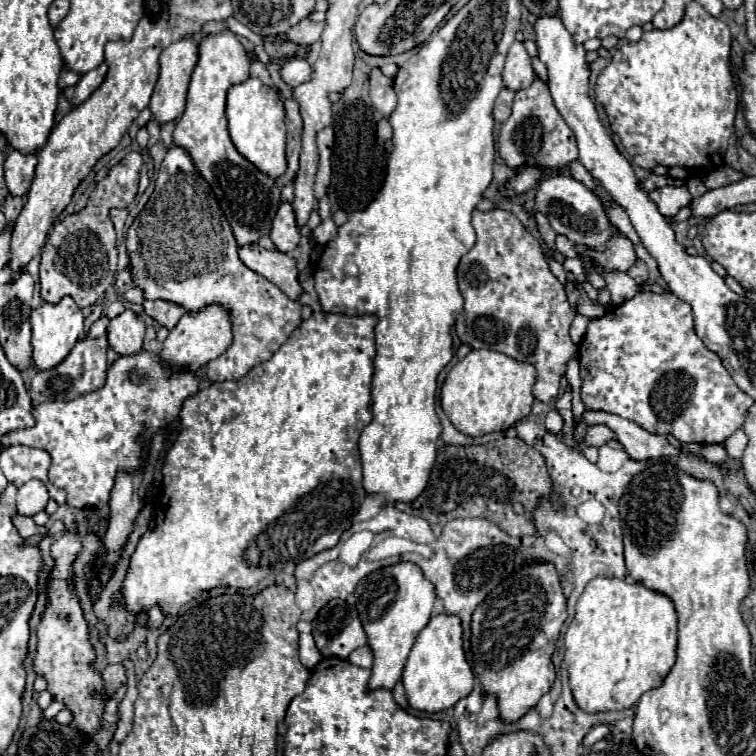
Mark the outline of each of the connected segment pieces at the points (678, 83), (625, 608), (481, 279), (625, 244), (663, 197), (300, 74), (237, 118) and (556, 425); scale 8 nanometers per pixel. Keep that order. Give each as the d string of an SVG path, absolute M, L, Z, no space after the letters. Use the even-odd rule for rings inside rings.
M690 2L686 6L686 14L682 18L682 22L670 30L650 30L650 32L644 32L642 34L642 40L638 42L628 42L624 46L620 46L610 64L600 72L598 80L596 80L596 88L594 88L594 98L598 104L604 106L606 110L606 116L608 116L608 122L610 122L610 130L614 134L618 134L620 138L620 144L624 146L624 150L632 156L632 160L640 166L640 168L646 168L646 170L654 170L658 164L666 166L666 168L672 168L672 166L680 166L684 170L696 170L696 168L702 168L702 170L714 170L718 164L722 164L722 156L726 154L726 148L728 148L728 140L734 132L734 116L736 116L736 108L738 108L738 94L736 94L736 88L734 88L734 78L732 78L732 72L730 72L730 62L728 62L728 56L730 56L730 42L732 42L732 36L730 36L730 30L726 26L726 22L710 16L698 2Z
M598 576L592 580L576 604L574 620L564 636L564 664L570 674L570 688L576 704L584 712L624 710L634 706L646 690L662 684L676 660L676 608L674 602L644 584L626 584L624 580Z
M498 208L490 212L474 210L472 226L476 230L476 244L468 254L462 256L458 264L458 284L464 298L464 310L456 318L456 334L472 350L490 348L516 360L530 362L538 370L534 396L542 402L552 402L558 394L566 362L574 358L578 352L576 344L568 336L574 312L566 300L564 286L550 272L540 242L524 228L524 224L512 212Z
M620 232L614 238L610 238L608 250L602 252L602 254L600 252L592 252L592 250L588 250L584 246L576 246L576 250L582 252L582 254L592 256L592 260L596 264L600 264L608 272L610 270L622 270L624 272L624 270L628 270L636 262L636 254L634 254L632 242L626 236L622 236Z
M664 186L664 188L656 188L648 194L648 198L658 206L658 212L664 218L672 218L674 214L678 214L680 208L688 206L692 202L692 194L686 186Z
M298 58L286 60L280 64L280 76L288 86L296 88L298 84L302 84L310 78L310 64L306 60L298 60Z
M248 78L246 82L234 84L228 90L226 116L236 150L266 176L272 176L274 180L280 178L286 172L286 114L278 92L262 84L258 78Z
M550 410L548 414L546 414L546 422L544 422L544 426L548 428L548 432L560 432L562 430L562 426L564 426L564 422L562 422L562 416L556 412L556 410Z

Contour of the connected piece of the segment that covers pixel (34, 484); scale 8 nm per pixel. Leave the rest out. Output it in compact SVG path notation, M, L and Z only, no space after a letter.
M30 480L24 486L18 488L16 496L16 508L20 516L34 516L36 512L42 512L48 504L50 496L40 480Z

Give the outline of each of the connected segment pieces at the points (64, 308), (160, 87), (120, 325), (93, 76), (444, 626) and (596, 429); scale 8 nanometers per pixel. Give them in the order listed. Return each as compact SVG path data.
M66 296L60 304L42 304L30 314L32 324L32 360L38 370L52 370L58 366L74 348L74 344L84 338L84 316L76 302Z
M192 38L178 40L178 42L170 44L160 54L160 78L156 82L156 88L154 88L154 94L152 94L152 100L150 100L152 118L160 126L176 120L184 112L184 106L186 106L186 90L188 90L190 74L192 74L196 62L198 62L198 44Z
M124 310L120 316L110 320L108 344L120 356L130 356L142 350L142 340L146 334L146 324L132 310Z
M102 64L102 66L98 66L98 68L94 68L94 70L90 70L90 72L86 72L84 76L82 76L82 80L76 84L76 92L74 92L74 102L72 102L72 106L76 108L76 106L80 106L82 102L86 102L88 98L90 98L90 94L102 84L102 80L104 80L104 76L106 76L106 64Z
M440 614L428 622L428 626L418 634L414 648L408 656L402 684L406 690L408 704L414 710L436 714L456 706L458 700L468 696L474 686L474 674L464 658L462 650L462 626L458 616Z
M590 426L588 432L586 432L586 438L584 438L584 444L600 448L606 442L610 442L612 438L614 438L614 434L612 434L610 428L606 428L606 426Z

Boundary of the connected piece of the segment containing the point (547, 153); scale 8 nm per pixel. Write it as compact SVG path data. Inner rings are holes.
M536 78L530 88L518 90L512 106L512 116L502 124L498 134L498 154L510 168L520 168L520 164L540 164L540 168L560 170L578 160L576 138L566 126L558 110L544 110L544 96L550 96L544 80Z

